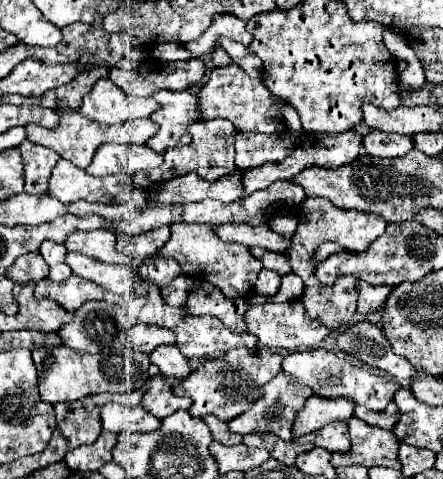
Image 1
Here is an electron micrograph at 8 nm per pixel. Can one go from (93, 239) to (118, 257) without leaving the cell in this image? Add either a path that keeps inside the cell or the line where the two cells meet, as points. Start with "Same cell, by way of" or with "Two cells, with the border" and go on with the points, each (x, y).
Same cell, by way of (105, 253)

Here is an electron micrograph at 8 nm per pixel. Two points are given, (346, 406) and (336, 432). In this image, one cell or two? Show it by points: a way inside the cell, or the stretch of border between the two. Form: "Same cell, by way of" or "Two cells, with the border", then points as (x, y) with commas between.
Two cells, with the border (296, 440), (300, 436), (303, 436), (304, 434), (309, 434), (310, 432), (321, 430), (324, 426), (329, 425), (330, 422), (347, 421)

